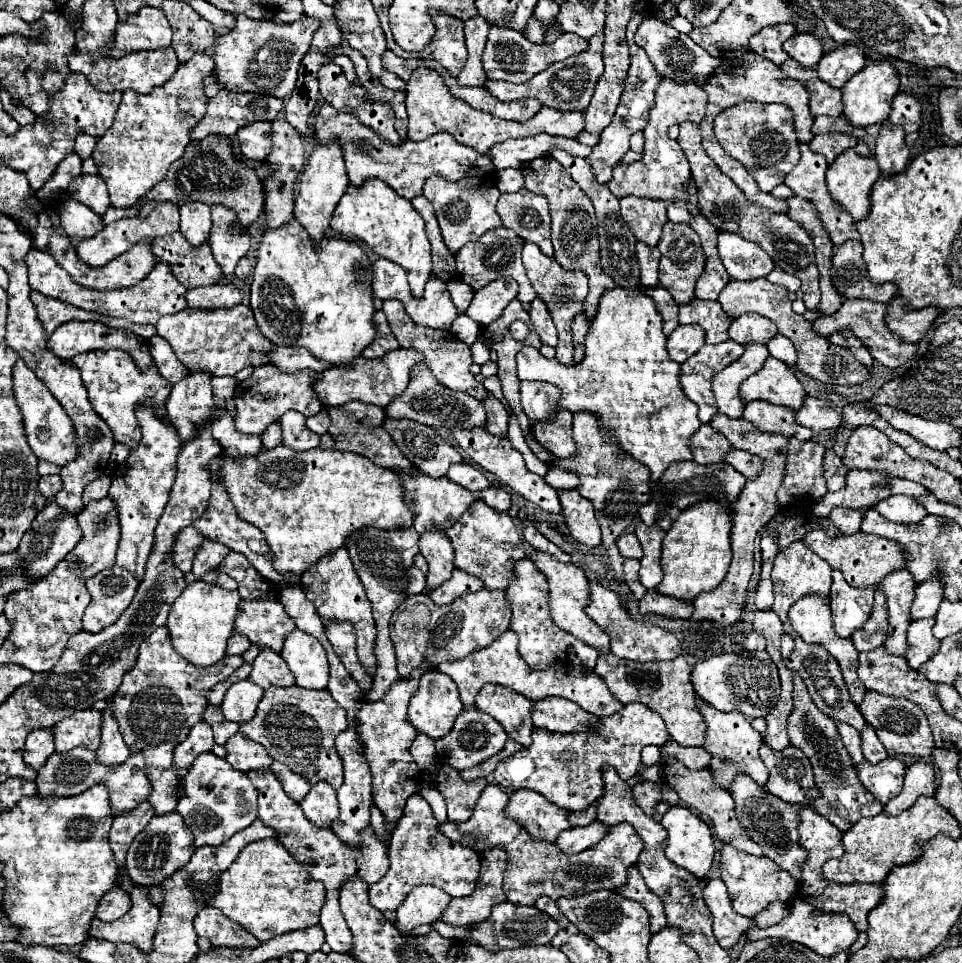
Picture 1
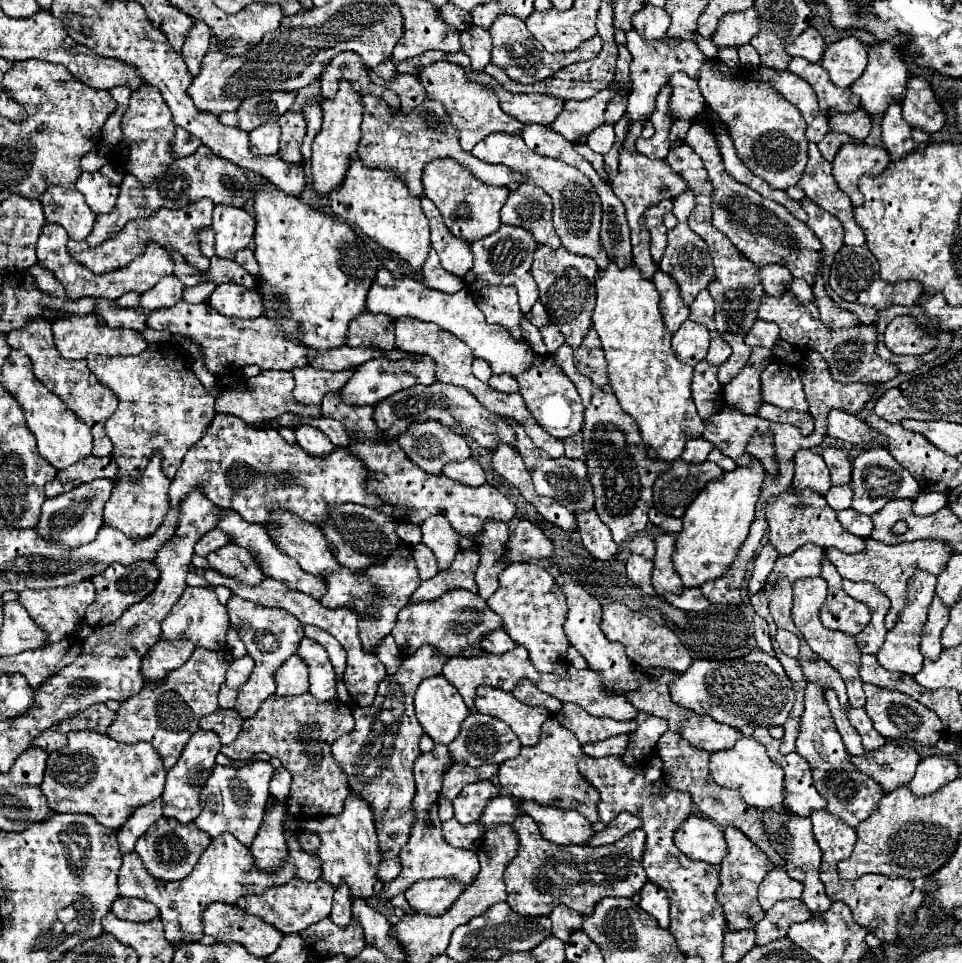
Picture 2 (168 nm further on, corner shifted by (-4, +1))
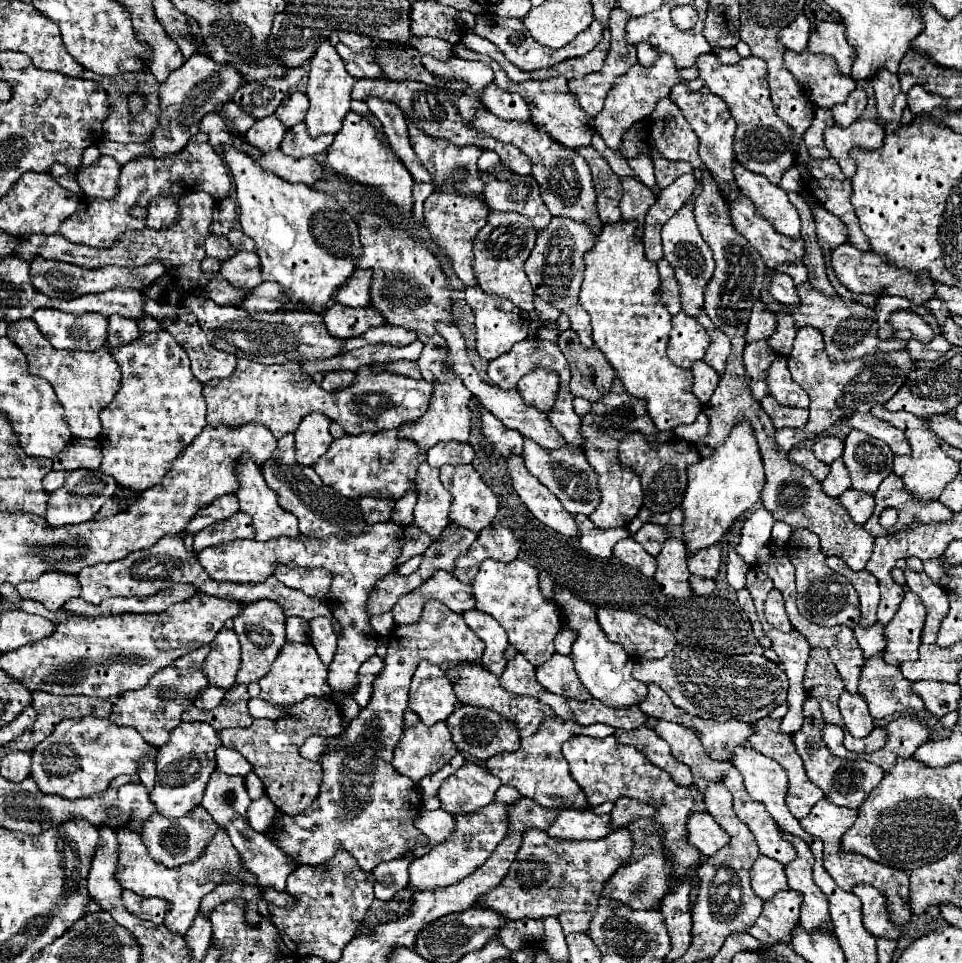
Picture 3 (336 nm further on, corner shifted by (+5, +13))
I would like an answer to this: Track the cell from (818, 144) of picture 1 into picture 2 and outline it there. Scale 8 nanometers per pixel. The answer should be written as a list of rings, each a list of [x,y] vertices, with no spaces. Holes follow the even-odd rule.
[[[829,131],[829,133],[821,139],[821,143],[817,143],[817,145],[819,145],[819,151],[821,151],[823,159],[833,161],[835,153],[837,153],[837,151],[839,151],[839,147],[841,147],[841,145],[845,145],[845,143],[851,143],[851,141],[849,141],[849,135]]]

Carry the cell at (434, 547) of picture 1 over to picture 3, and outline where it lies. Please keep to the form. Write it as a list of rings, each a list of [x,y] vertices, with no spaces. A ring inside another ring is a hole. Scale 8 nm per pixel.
[[[422,463],[418,469],[418,503],[414,507],[416,527],[436,541],[448,525],[450,503],[452,495],[440,483],[438,471],[428,463]]]

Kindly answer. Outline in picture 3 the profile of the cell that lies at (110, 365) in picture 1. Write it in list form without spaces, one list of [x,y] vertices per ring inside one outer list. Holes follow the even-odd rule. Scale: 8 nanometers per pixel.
[[[168,331],[144,333],[140,339],[136,339],[136,343],[126,343],[110,353],[120,367],[122,387],[114,395],[112,403],[100,411],[102,433],[98,443],[104,453],[100,471],[104,471],[104,475],[112,475],[122,487],[144,491],[164,479],[184,445],[194,441],[194,437],[198,437],[204,429],[206,401],[202,395],[202,383],[192,375],[186,351],[176,343],[176,339],[172,339],[172,335],[168,335]]]

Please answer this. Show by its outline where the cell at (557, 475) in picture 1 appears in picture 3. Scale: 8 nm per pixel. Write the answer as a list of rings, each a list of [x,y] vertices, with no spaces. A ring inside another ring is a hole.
[[[524,437],[524,463],[526,469],[542,483],[546,485],[564,505],[564,509],[568,513],[582,513],[582,515],[590,515],[598,501],[600,501],[600,491],[598,491],[598,479],[596,473],[592,471],[592,467],[588,465],[584,453],[580,447],[572,447],[572,445],[564,445],[556,451],[548,451],[544,447],[540,447],[538,443],[534,443],[532,439]]]

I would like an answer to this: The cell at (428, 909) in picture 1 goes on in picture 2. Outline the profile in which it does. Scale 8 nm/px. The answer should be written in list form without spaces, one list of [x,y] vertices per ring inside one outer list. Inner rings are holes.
[[[427,879],[413,883],[405,891],[405,897],[415,911],[441,915],[449,911],[449,907],[463,891],[465,885],[461,885],[457,879]]]

